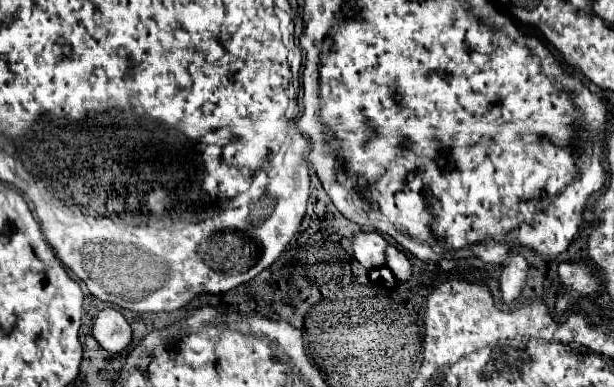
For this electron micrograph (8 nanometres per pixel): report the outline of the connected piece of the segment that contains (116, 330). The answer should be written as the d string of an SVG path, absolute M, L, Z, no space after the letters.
M105 308L97 314L93 320L93 336L111 354L123 352L133 340L129 322L113 308Z

